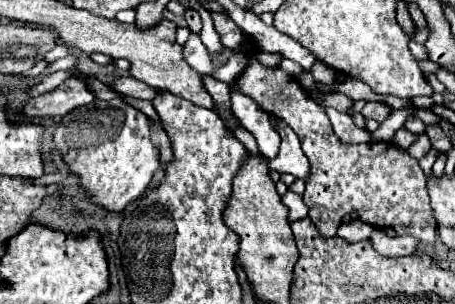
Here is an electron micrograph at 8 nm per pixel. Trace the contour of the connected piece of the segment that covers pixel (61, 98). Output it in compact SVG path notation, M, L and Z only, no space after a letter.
M71 77L65 83L61 83L57 89L53 89L51 93L29 99L21 113L27 119L35 119L35 117L37 119L43 119L43 117L61 119L63 115L67 115L67 111L73 111L81 105L89 105L93 103L93 99L95 97L87 91L83 79Z

